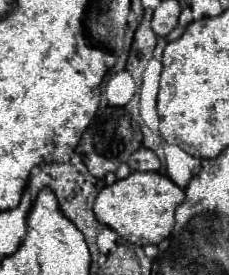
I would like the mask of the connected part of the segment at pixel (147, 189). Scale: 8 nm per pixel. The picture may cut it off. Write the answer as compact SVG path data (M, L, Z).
M130 173L130 177L100 191L94 201L94 215L102 225L114 229L122 239L134 245L156 245L174 229L174 209L182 203L182 199L186 199L186 189L172 183L162 173Z

